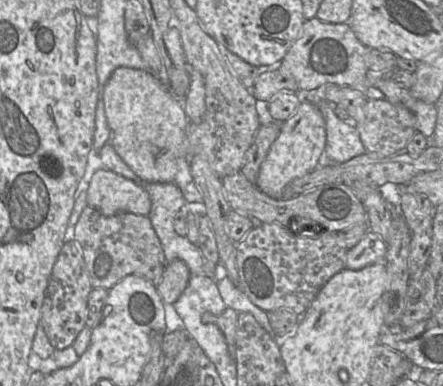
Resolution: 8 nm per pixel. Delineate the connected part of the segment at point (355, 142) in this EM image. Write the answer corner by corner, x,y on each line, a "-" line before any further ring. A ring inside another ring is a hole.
324,87
312,91
297,91
301,101
315,105
325,120
326,145
324,158
330,163
343,163
364,154
365,148
353,122
340,120
334,113
333,104
324,98

